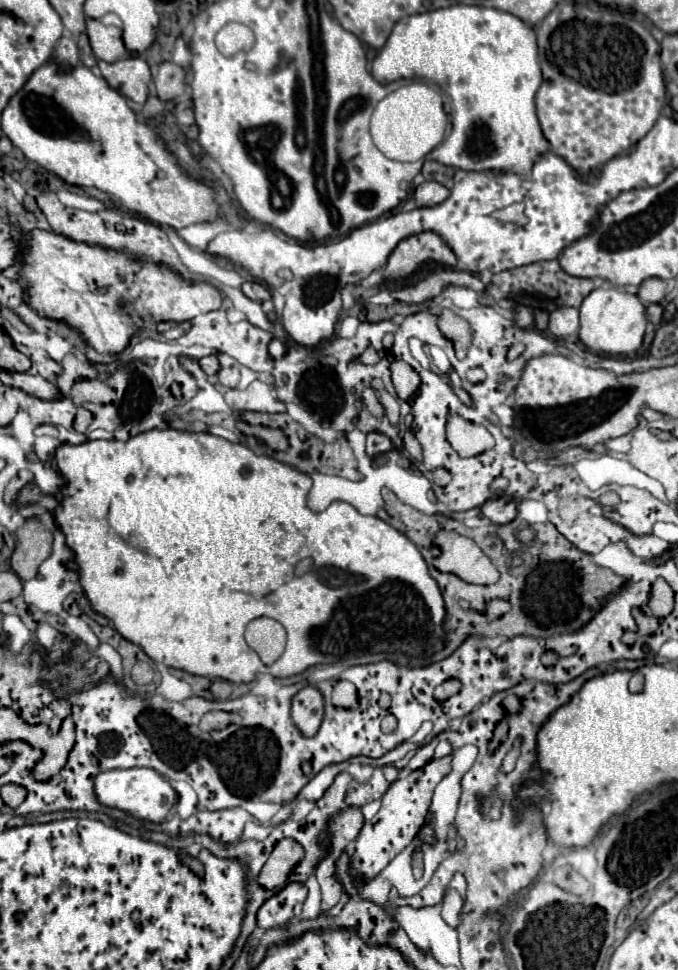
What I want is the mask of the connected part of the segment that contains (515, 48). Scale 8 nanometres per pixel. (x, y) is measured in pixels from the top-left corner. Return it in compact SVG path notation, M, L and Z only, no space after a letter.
M456 4L434 12L406 16L396 22L384 48L376 54L372 62L372 76L382 84L398 78L428 80L452 98L452 132L426 156L428 160L436 160L458 170L512 170L516 174L528 174L536 154L540 154L540 150L548 150L548 142L540 134L534 104L534 94L542 82L536 58L536 34L534 28L508 12Z

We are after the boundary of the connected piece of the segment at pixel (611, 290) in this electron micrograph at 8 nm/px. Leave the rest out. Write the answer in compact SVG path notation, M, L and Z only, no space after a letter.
M602 286L602 288L592 290L580 306L578 338L590 352L630 354L642 346L646 326L648 326L646 306L640 302L638 294L618 290L616 286Z

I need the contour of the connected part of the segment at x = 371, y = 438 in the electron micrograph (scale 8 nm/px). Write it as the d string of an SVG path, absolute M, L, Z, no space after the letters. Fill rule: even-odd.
M370 432L366 436L366 452L370 456L378 456L382 452L388 452L390 448L392 448L392 442L390 442L390 438L386 434L382 434L382 432Z

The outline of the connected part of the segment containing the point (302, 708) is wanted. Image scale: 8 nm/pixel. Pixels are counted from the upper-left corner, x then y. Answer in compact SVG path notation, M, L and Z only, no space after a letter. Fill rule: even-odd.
M304 686L292 698L292 720L302 734L306 736L316 734L316 730L322 724L322 714L324 714L324 698L320 690L316 690L314 686Z

